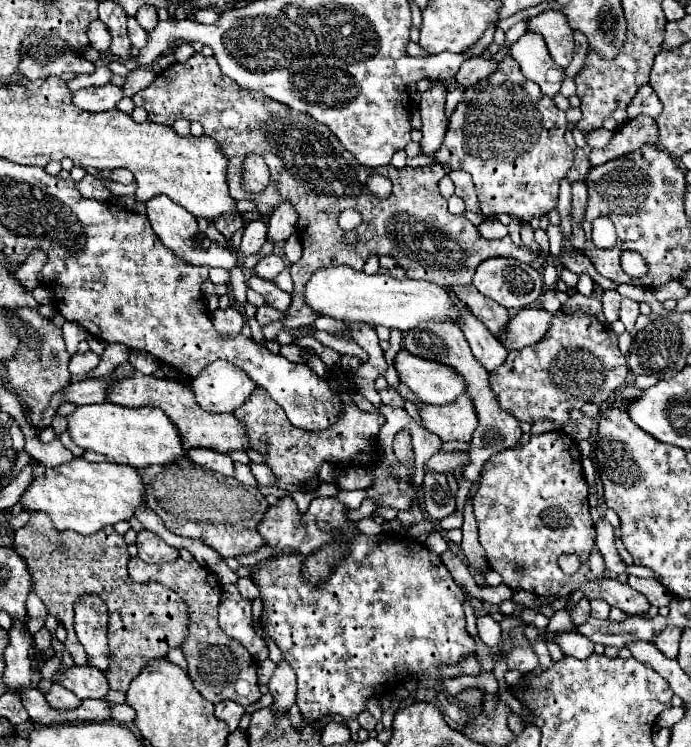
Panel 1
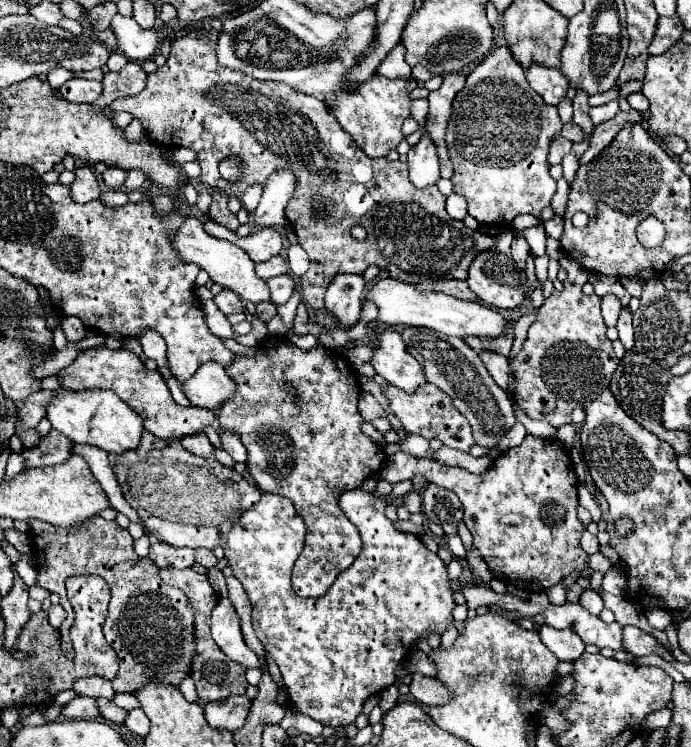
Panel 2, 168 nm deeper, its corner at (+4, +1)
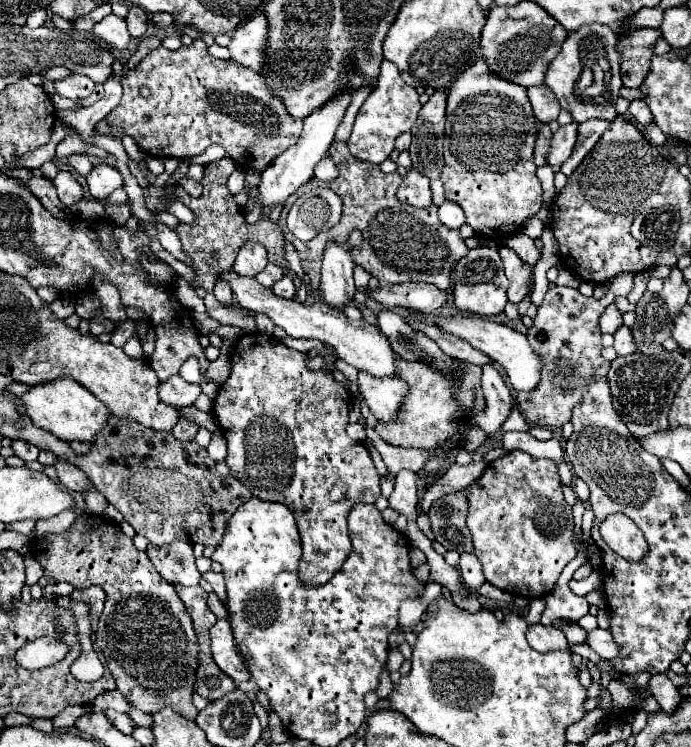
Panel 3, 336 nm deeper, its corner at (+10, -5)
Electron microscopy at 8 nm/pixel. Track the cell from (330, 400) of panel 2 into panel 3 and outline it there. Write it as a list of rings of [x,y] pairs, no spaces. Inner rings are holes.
[[[251,332],[237,340],[231,354],[231,376],[219,386],[213,414],[227,438],[227,458],[229,474],[245,488],[251,490],[255,498],[281,502],[289,506],[295,514],[303,556],[299,564],[299,576],[309,586],[319,586],[337,572],[345,556],[349,556],[351,540],[347,534],[347,516],[355,504],[375,504],[381,496],[381,474],[377,472],[367,448],[347,436],[347,416],[351,396],[329,372],[309,370],[305,366],[307,356],[287,348],[281,340]]]

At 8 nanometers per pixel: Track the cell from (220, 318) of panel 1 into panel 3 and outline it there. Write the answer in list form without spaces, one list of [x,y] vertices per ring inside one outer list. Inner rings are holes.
[[[217,278],[217,282],[215,282],[215,298],[217,298],[221,304],[231,304],[231,302],[233,302],[233,292],[231,292],[227,280]]]

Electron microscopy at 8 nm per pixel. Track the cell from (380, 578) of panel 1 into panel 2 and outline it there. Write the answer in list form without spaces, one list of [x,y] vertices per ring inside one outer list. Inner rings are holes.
[[[361,488],[341,494],[339,508],[357,526],[363,538],[363,550],[321,598],[301,598],[291,588],[291,570],[303,548],[307,526],[289,498],[263,494],[251,510],[243,512],[227,538],[225,558],[233,568],[233,576],[243,584],[251,598],[255,634],[277,662],[283,682],[289,688],[293,708],[323,724],[353,724],[363,710],[365,700],[395,682],[394,671],[409,648],[417,646],[421,640],[429,640],[433,634],[443,636],[447,628],[453,626],[451,612],[457,604],[447,576],[447,564],[415,534],[395,530],[393,522],[385,516],[385,506],[387,504],[381,498]]]

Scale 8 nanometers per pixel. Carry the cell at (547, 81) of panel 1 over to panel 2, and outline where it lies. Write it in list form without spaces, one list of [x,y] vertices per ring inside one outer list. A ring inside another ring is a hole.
[[[531,62],[531,66],[525,72],[527,72],[529,86],[539,96],[543,96],[543,100],[547,104],[557,106],[565,98],[567,88],[569,88],[569,82],[567,82],[567,78],[563,76],[561,70],[547,68],[547,66],[541,66],[537,62]]]

